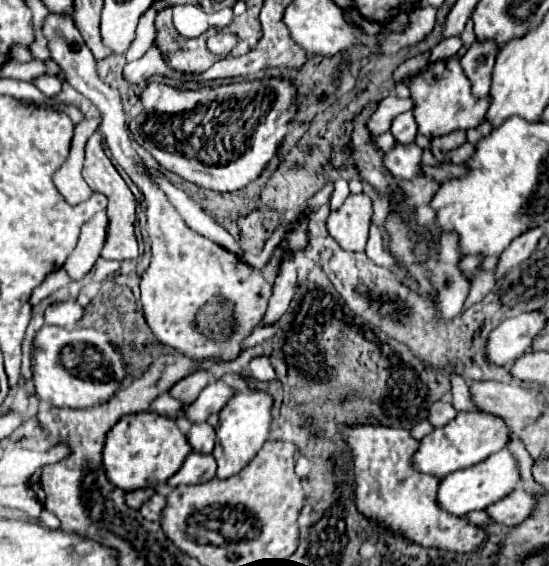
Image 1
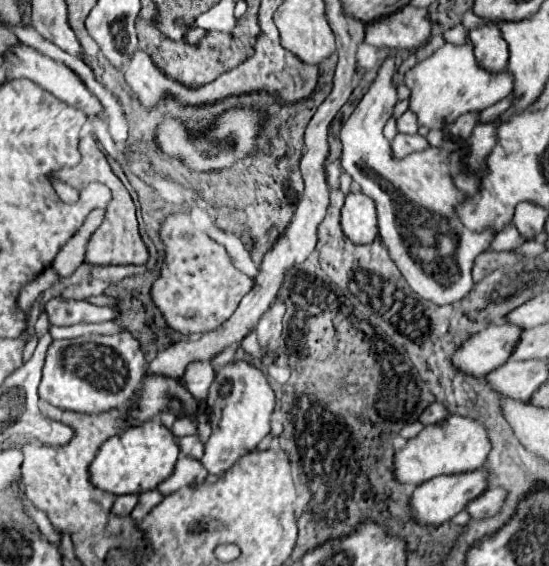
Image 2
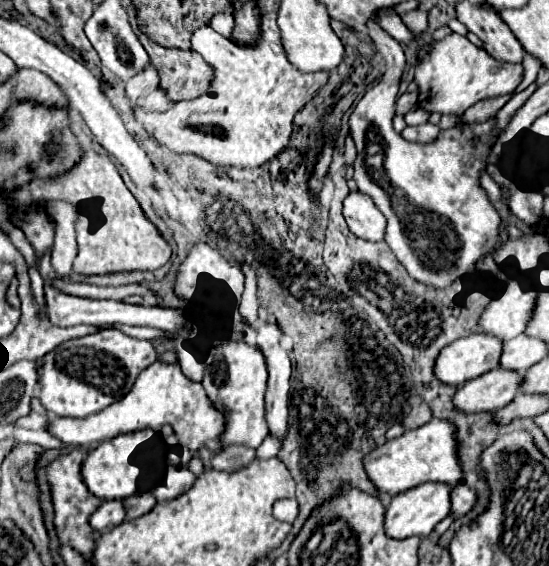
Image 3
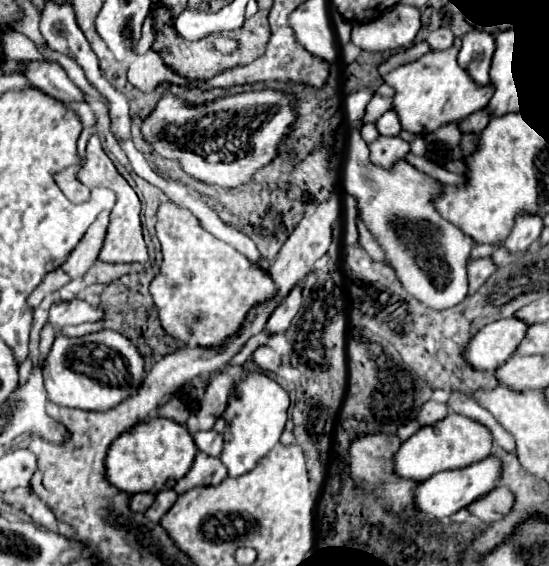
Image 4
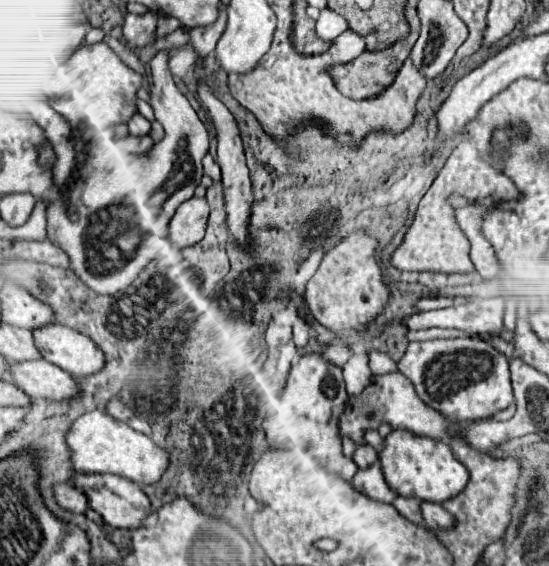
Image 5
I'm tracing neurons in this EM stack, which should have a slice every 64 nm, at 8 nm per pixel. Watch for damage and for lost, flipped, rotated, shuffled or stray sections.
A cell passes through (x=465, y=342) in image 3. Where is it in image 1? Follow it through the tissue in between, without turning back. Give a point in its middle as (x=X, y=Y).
(x=511, y=339)

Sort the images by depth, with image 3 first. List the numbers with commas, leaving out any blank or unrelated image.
3, 5, 2, 4, 1

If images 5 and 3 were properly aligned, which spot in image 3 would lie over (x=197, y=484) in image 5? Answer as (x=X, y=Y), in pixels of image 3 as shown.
(x=348, y=489)

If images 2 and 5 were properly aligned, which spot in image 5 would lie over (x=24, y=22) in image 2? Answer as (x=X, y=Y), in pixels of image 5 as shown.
(x=527, y=27)

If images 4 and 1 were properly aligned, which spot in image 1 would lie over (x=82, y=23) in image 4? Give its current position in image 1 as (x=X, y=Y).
(x=77, y=23)

